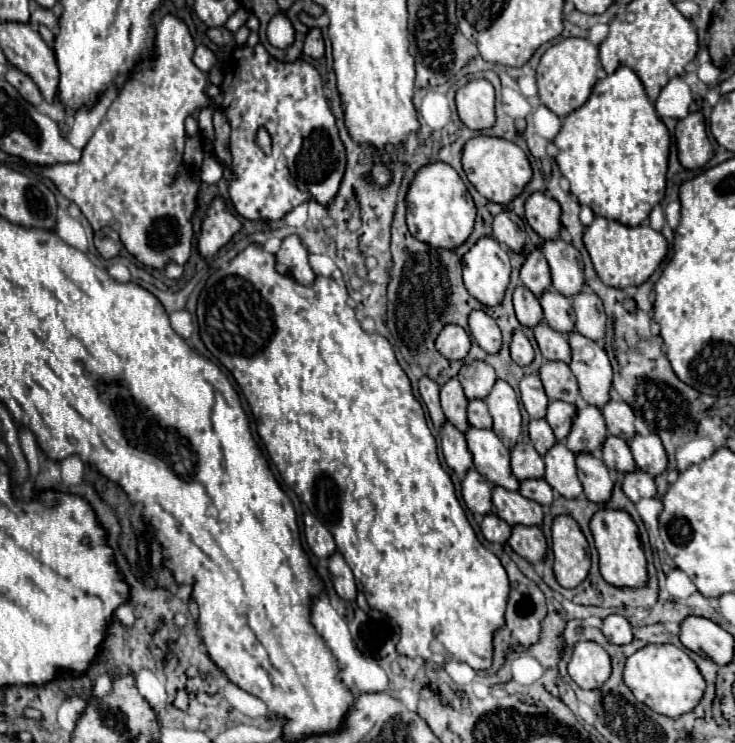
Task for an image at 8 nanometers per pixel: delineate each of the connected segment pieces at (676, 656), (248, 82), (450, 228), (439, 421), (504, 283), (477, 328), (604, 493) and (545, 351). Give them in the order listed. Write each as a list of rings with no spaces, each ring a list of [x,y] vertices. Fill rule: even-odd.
[[[646,645],[638,649],[626,661],[624,681],[638,701],[666,717],[678,717],[692,711],[706,691],[706,681],[696,663],[674,645]]]
[[[260,43],[256,47],[238,47],[230,53],[230,59],[224,65],[224,81],[220,85],[224,93],[224,101],[220,109],[228,117],[232,127],[230,135],[230,151],[232,151],[232,169],[234,177],[230,181],[228,197],[234,205],[236,213],[246,219],[282,219],[296,205],[314,197],[322,205],[326,205],[334,193],[338,193],[338,185],[344,177],[346,153],[344,145],[338,137],[334,115],[326,103],[322,91],[320,73],[304,59],[296,59],[294,63],[282,63],[274,59]],[[264,127],[272,137],[272,153],[264,155],[262,149],[254,143],[254,133]]]
[[[438,161],[426,165],[426,169],[420,169],[414,181],[410,183],[406,203],[408,203],[406,221],[410,233],[414,233],[418,241],[424,241],[428,245],[440,249],[456,249],[468,239],[468,235],[474,229],[476,205],[472,201],[472,195],[468,193],[468,187],[460,179],[460,175],[446,163]]]
[[[422,377],[418,387],[420,387],[420,395],[422,395],[422,399],[424,399],[426,407],[428,407],[430,419],[432,419],[434,427],[440,431],[442,425],[446,423],[446,417],[444,417],[442,407],[440,407],[440,397],[438,397],[440,395],[440,385],[436,381],[432,381],[430,377]]]
[[[482,237],[462,259],[468,293],[486,307],[502,303],[510,283],[506,249],[492,237]]]
[[[474,311],[470,313],[470,333],[476,339],[476,343],[486,351],[486,353],[498,353],[502,347],[502,333],[498,323],[486,315],[484,311]]]
[[[578,453],[576,465],[578,465],[580,483],[584,487],[584,495],[598,505],[610,501],[614,481],[612,481],[604,461],[598,455],[594,457],[590,453]]]
[[[540,323],[538,327],[534,327],[534,337],[538,341],[544,359],[570,363],[570,343],[562,333],[556,333],[546,323]]]

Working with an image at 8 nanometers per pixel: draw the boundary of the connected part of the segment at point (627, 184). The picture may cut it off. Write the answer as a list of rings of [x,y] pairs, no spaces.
[[[620,67],[616,73],[596,83],[590,99],[564,119],[562,131],[554,139],[554,145],[560,151],[556,163],[570,183],[570,193],[578,197],[580,205],[588,205],[594,215],[634,227],[640,225],[650,215],[652,207],[666,195],[670,133],[646,97],[642,81],[630,67]]]

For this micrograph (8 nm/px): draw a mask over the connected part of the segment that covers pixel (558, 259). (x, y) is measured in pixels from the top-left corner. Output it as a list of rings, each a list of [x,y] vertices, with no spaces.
[[[562,239],[544,241],[544,257],[552,271],[552,287],[564,297],[574,297],[584,287],[584,265],[578,249],[564,243]]]

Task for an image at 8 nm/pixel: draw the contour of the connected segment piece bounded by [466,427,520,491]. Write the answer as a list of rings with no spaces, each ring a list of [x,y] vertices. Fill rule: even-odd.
[[[470,427],[466,431],[466,441],[474,455],[474,467],[478,473],[482,473],[492,485],[508,491],[520,489],[520,481],[510,469],[510,449],[494,435],[492,429]]]

